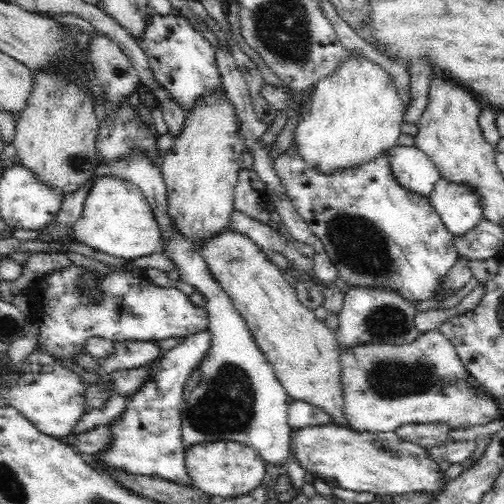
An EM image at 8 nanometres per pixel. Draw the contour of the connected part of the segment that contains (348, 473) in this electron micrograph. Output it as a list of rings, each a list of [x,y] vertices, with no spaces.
[[[330,422],[324,426],[308,426],[308,428],[298,430],[298,433],[295,433],[294,435],[290,434],[290,449],[295,450],[297,458],[300,460],[301,466],[305,469],[306,473],[314,475],[315,478],[322,478],[332,488],[340,487],[344,490],[370,493],[374,494],[376,498],[382,496],[392,496],[392,498],[394,498],[394,496],[404,496],[404,494],[406,494],[406,496],[418,496],[418,494],[422,496],[422,494],[426,494],[426,496],[431,496],[434,501],[436,498],[440,497],[442,493],[446,492],[451,484],[450,478],[448,478],[446,472],[440,468],[439,462],[433,460],[433,458],[429,456],[429,450],[424,446],[419,446],[412,442],[405,442],[396,431],[390,433],[357,431],[350,427],[338,426]]]

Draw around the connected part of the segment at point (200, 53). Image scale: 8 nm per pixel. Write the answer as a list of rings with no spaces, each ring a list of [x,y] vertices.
[[[153,13],[144,34],[136,36],[135,42],[146,55],[151,77],[157,82],[155,86],[164,89],[168,98],[185,113],[191,113],[208,98],[225,96],[212,45],[182,16]]]

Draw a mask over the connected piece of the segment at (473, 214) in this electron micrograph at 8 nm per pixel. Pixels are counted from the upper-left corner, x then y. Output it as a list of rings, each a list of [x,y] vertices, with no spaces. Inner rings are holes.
[[[439,175],[428,197],[453,236],[464,236],[484,217],[482,195],[470,183],[457,183]]]

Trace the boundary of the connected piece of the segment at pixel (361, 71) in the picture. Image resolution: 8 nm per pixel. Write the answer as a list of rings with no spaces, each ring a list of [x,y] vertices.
[[[351,47],[346,48],[345,56],[337,67],[315,85],[311,102],[310,114],[298,121],[293,134],[300,155],[316,169],[326,172],[354,166],[372,160],[376,155],[396,146],[398,136],[401,134],[400,125],[403,123],[406,111],[404,103],[402,103],[394,79],[390,77],[388,71],[362,51]]]

